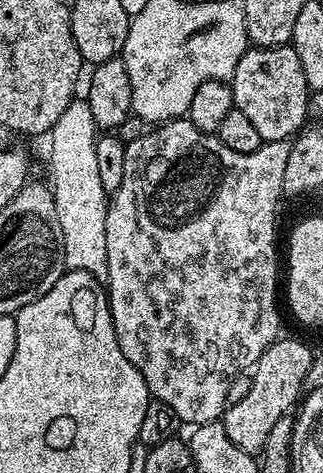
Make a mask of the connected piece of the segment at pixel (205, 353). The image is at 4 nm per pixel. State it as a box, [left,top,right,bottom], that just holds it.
[104,117,290,427]

